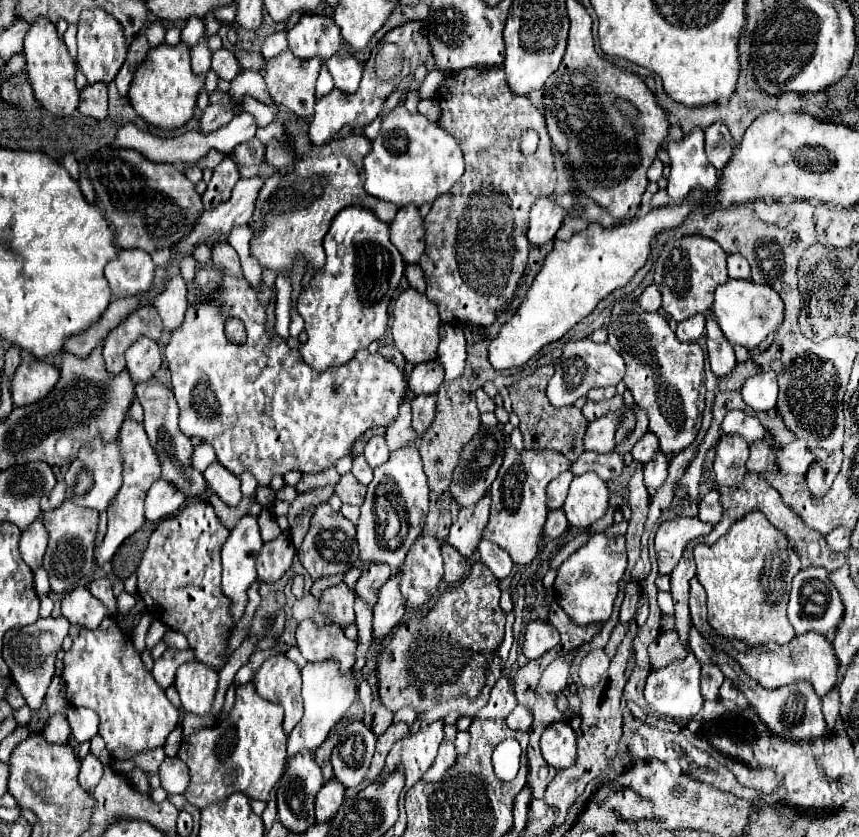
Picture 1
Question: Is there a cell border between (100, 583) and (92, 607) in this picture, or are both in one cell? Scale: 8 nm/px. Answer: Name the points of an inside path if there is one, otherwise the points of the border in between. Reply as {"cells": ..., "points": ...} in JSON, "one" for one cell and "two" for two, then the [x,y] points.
{"cells":"two","points":[[87,585],[88,589],[91,591],[91,594],[93,594],[95,598],[98,598],[108,608],[109,616]]}

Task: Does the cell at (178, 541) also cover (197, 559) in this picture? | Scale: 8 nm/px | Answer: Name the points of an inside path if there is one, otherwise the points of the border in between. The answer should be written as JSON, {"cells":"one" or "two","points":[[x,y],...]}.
{"cells":"one","points":[[187,553]]}

